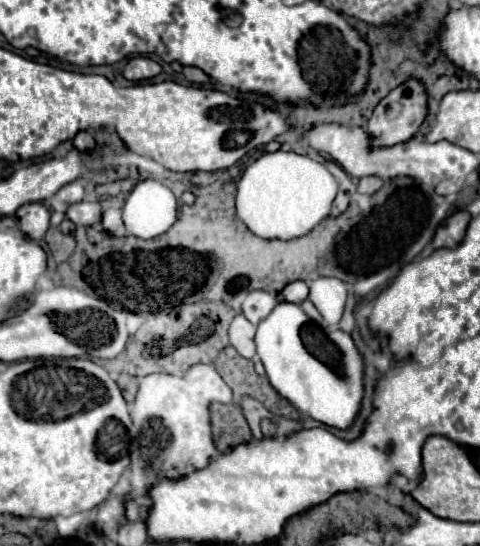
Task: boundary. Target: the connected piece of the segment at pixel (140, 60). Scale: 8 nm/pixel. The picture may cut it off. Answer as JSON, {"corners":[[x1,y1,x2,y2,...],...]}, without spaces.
{"corners":[[136,56,132,58,126,68,124,68,124,78,126,80,132,80,132,82,138,82,138,80,148,80,148,78,154,78,162,72,160,64,154,62,152,58,146,58,146,56]]}

